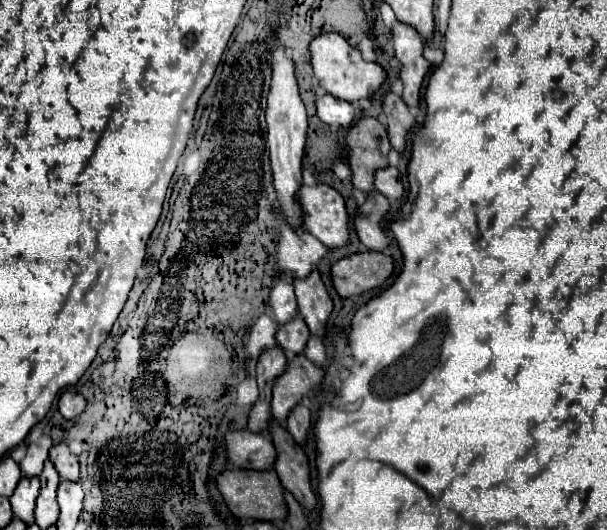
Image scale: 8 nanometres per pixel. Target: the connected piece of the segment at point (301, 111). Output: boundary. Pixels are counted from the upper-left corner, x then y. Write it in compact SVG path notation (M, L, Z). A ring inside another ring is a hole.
M276 46L272 50L272 82L270 82L270 92L268 92L266 122L268 122L270 162L274 164L274 184L276 184L276 194L278 194L282 212L290 226L302 226L302 218L300 218L302 212L296 204L294 194L302 182L302 154L304 154L304 144L306 144L308 116L306 116L306 108L298 94L294 62L288 56L286 48L282 46Z

